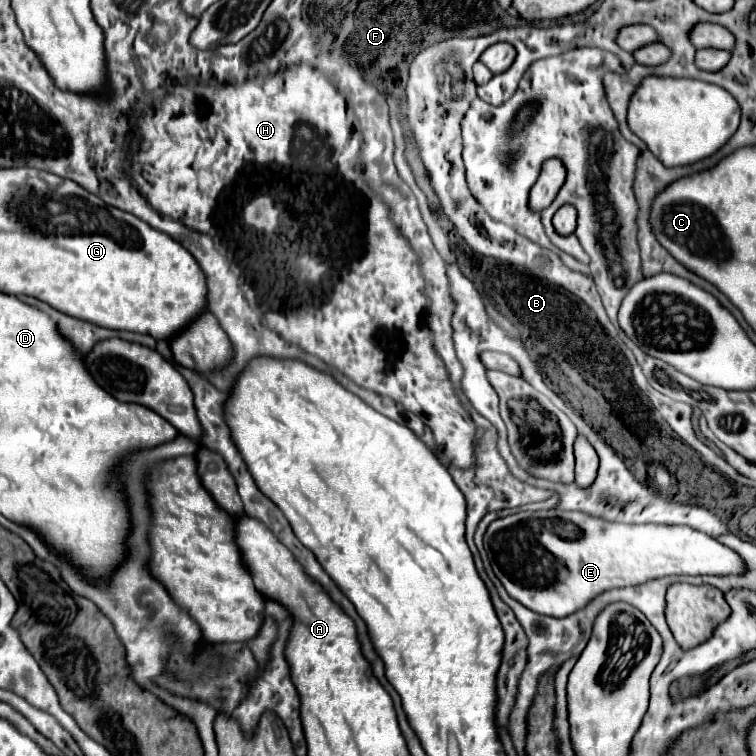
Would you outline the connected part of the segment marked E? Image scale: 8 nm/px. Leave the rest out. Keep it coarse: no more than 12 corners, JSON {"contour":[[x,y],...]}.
{"contour":[[518,512],[484,534],[506,592],[570,616],[664,576],[742,576],[686,526]]}

